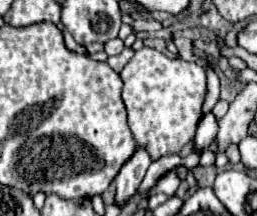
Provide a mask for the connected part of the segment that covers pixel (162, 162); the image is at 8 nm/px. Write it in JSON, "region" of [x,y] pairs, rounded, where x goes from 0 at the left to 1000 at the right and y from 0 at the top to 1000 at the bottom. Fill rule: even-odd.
{"region":[[[759,704],[735,713],[728,731],[696,731],[689,713],[665,713],[665,722],[626,722],[626,731],[595,741],[595,759],[572,778],[572,796],[564,796],[564,815],[556,815],[556,833],[549,833],[541,870],[533,870],[533,898],[556,898],[556,889],[572,889],[580,870],[595,870],[603,843],[611,843],[642,796],[673,787],[689,759],[720,759],[728,787],[743,787],[743,769],[759,769]]]}

